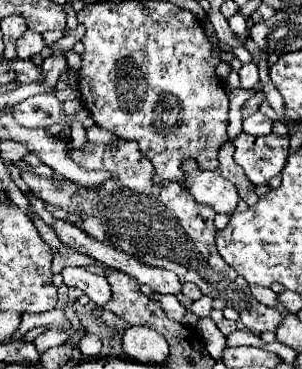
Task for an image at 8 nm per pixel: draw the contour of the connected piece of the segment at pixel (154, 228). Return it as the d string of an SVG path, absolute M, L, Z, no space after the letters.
M120 139L116 147L86 143L82 149L72 149L70 153L80 167L112 171L114 179L106 181L100 189L84 189L66 179L48 181L44 177L36 177L28 173L28 165L20 161L18 169L22 171L22 179L36 197L50 205L64 207L66 211L80 209L84 215L82 229L90 237L124 253L132 253L148 265L174 271L182 283L196 283L204 295L220 297L228 303L228 307L238 311L240 321L254 335L276 331L276 325L280 325L284 317L274 307L260 305L252 297L248 283L220 257L214 243L216 211L208 205L196 203L188 189L184 189L176 181L154 181L152 163L138 151L136 141Z

